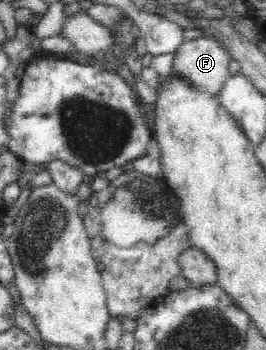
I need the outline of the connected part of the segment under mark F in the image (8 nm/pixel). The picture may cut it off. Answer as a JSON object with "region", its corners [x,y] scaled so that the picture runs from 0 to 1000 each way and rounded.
{"region":[[[756,100],[714,117],[684,117],[658,149],[647,206],[741,257],[820,274],[846,234],[872,217],[861,203],[868,169],[816,114]]]}

